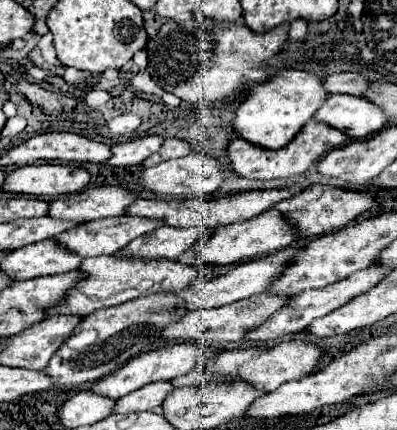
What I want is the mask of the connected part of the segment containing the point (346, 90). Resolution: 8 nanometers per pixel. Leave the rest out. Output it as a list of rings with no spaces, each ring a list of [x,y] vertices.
[[[340,72],[332,74],[324,80],[324,88],[328,94],[350,94],[350,96],[362,96],[368,88],[368,80],[360,74],[352,72]]]

